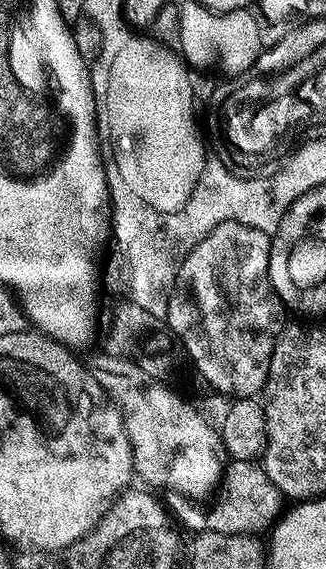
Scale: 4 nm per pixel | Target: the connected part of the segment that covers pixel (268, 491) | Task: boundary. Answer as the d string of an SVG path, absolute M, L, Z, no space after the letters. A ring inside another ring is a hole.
M229 460L224 466L224 476L215 496L216 503L208 514L199 509L199 504L193 503L180 493L169 492L166 500L171 516L185 530L204 531L210 533L225 533L225 535L260 535L260 532L271 530L281 516L280 501L282 495L274 483L270 483L270 475L266 475L263 464L256 461Z

